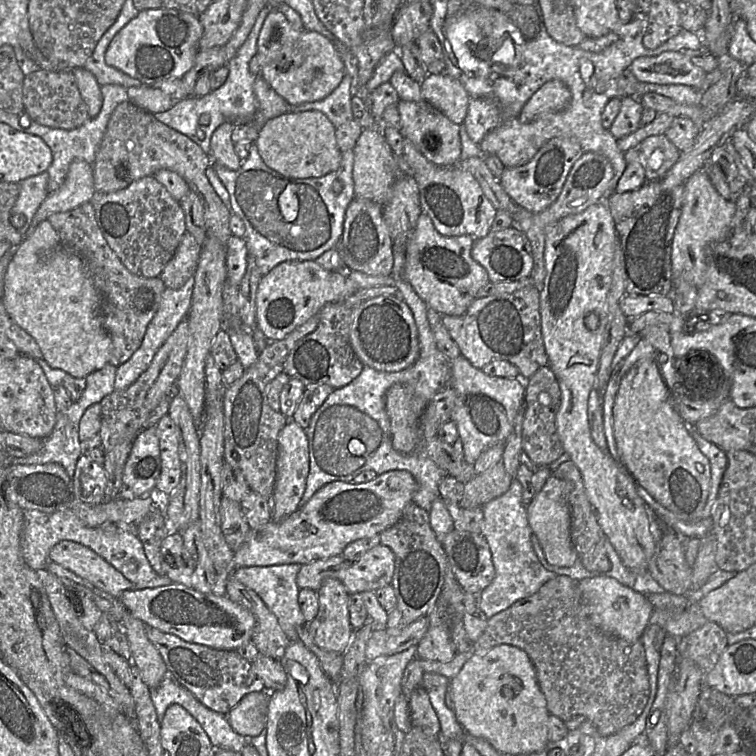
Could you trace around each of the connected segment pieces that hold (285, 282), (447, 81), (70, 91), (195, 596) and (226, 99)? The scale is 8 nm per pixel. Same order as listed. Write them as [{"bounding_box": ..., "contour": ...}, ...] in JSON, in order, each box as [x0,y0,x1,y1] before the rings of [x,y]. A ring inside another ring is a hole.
[{"bounding_box":[256,261,357,340],"contour":[[[291,261],[278,264],[260,279],[256,294],[257,326],[268,340],[283,340],[288,334],[315,316],[325,304],[344,302],[347,297],[357,291],[353,281],[347,278],[347,274],[344,272],[331,273],[315,261]]]},{"bounding_box":[420,74,472,125],"contour":[[[427,74],[420,84],[425,102],[462,125],[472,97],[461,82],[446,74]]]},{"bounding_box":[23,70,91,130],"contour":[[[38,70],[26,75],[23,82],[23,103],[25,114],[32,121],[50,128],[72,130],[91,118],[71,72]]]},{"bounding_box":[118,582,255,651],"contour":[[[177,582],[154,588],[127,590],[118,599],[130,615],[146,626],[176,635],[186,642],[216,649],[235,651],[251,641],[255,626],[253,614],[227,596],[202,593]]]},{"bounding_box":[157,7,269,155],"contour":[[[265,7],[257,14],[245,41],[226,65],[229,73],[227,80],[221,87],[212,90],[203,97],[191,97],[179,100],[170,110],[157,115],[160,120],[166,122],[166,125],[173,127],[197,143],[205,153],[211,155],[211,135],[219,125],[224,122],[247,124],[247,122],[254,119],[258,111],[258,103],[254,93],[254,83],[257,76],[251,72],[249,62],[258,52],[258,35],[268,13],[269,7]]]}]

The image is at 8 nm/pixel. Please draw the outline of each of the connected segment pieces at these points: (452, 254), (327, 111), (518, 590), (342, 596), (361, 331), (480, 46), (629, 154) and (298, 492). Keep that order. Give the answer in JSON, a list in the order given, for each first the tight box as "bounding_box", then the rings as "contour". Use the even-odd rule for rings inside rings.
[{"bounding_box":[402,213,490,316],"contour":[[[424,213],[417,220],[417,224],[407,244],[402,279],[413,288],[428,308],[431,308],[442,316],[463,315],[473,301],[477,299],[478,293],[490,282],[486,269],[476,262],[471,255],[476,239],[479,238],[474,238],[470,235],[456,237],[443,236],[437,231],[431,218]]]},{"bounding_box":[290,75,356,127],"contour":[[[345,75],[338,87],[326,98],[304,104],[290,104],[290,112],[316,110],[328,117],[337,127],[349,121],[354,121],[351,100],[356,90],[351,77]]]},{"bounding_box":[478,479,558,618],"contour":[[[513,479],[506,492],[481,507],[481,531],[488,541],[495,567],[492,581],[478,595],[478,610],[485,613],[488,618],[533,595],[545,582],[558,576],[546,570],[534,552],[532,531],[521,498],[522,486]]]},{"bounding_box":[305,578,357,654],"contour":[[[335,578],[326,579],[316,592],[319,599],[319,611],[312,621],[305,624],[308,635],[320,649],[343,654],[357,630],[353,629],[349,619],[349,594],[343,584]]]},{"bounding_box":[350,297,419,372],"contour":[[[378,297],[351,311],[350,345],[364,366],[382,372],[399,372],[411,367],[419,356],[418,328],[410,307],[399,297]]]},{"bounding_box":[446,8,517,61],"contour":[[[476,8],[455,18],[446,19],[446,36],[459,59],[471,50],[485,61],[512,61],[517,57],[515,42],[508,36],[514,32],[513,25],[505,14],[489,8]]]},{"bounding_box":[624,134,681,181],"contour":[[[665,134],[650,136],[624,153],[627,164],[639,164],[648,181],[662,180],[680,156],[681,152]]]},{"bounding_box":[271,421,309,521],"contour":[[[289,421],[278,435],[278,456],[276,463],[276,479],[271,494],[272,521],[280,521],[283,513],[287,516],[293,513],[305,501],[304,490],[309,474],[309,449],[305,428],[293,421]]]}]

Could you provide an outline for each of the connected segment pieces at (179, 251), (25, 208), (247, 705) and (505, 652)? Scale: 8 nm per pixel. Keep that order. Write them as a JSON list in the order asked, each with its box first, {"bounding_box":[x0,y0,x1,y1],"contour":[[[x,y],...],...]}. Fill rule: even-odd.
[{"bounding_box":[159,231,201,289],"contour":[[[188,231],[183,235],[173,257],[159,275],[166,289],[178,289],[193,277],[196,271],[201,246]]]},{"bounding_box":[10,171,48,238],"contour":[[[46,171],[18,183],[19,194],[10,214],[22,214],[26,218],[26,224],[20,229],[22,238],[26,236],[35,213],[47,197],[48,180]]]},{"bounding_box":[226,691,270,736],"contour":[[[270,691],[247,694],[232,710],[226,713],[231,728],[244,736],[257,736],[265,731]]]},{"bounding_box":[445,644,548,754],"contour":[[[501,644],[472,655],[459,673],[450,679],[445,702],[466,735],[487,740],[498,752],[531,754],[548,743],[543,735],[545,700],[537,683],[534,666],[523,650],[512,645]]]}]

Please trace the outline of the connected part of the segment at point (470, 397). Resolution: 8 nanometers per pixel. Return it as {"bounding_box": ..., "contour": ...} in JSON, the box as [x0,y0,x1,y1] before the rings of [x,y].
{"bounding_box":[447,355,525,464],"contour":[[[462,355],[450,361],[450,370],[447,387],[454,393],[450,420],[457,426],[465,460],[473,464],[487,448],[506,440],[516,416],[523,409],[525,383],[518,379],[489,376]]]}

